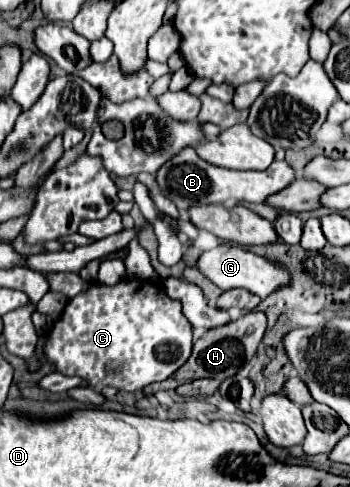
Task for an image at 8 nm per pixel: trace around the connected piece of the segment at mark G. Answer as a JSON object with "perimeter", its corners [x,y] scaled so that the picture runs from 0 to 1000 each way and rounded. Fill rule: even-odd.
{"perimeter":[[[626,501],[620,509],[580,517],[563,530],[563,550],[586,571],[597,571],[631,595],[700,591],[700,595],[717,595],[723,604],[746,608],[746,612],[757,612],[763,604],[791,595],[791,587],[809,587],[826,579],[826,559],[809,546],[774,542],[751,526],[734,526],[734,522],[723,522],[689,505],[660,505],[660,501]]]}

